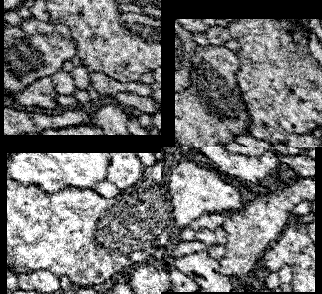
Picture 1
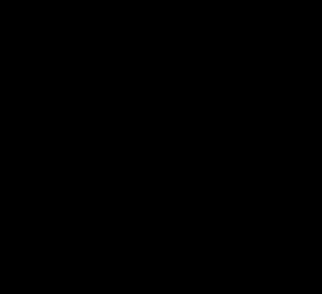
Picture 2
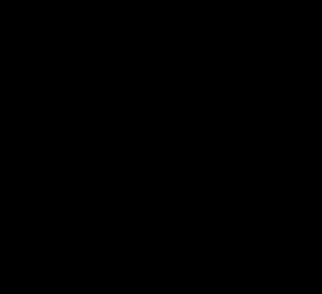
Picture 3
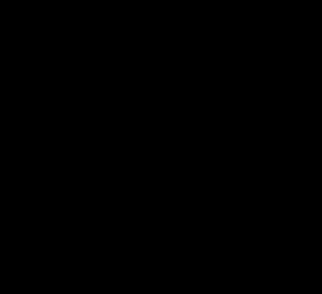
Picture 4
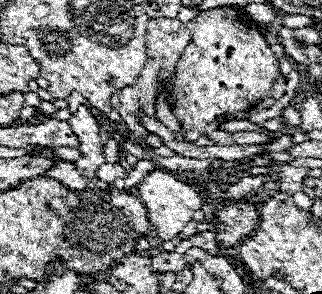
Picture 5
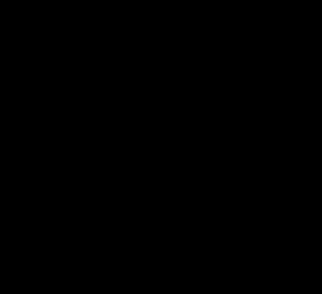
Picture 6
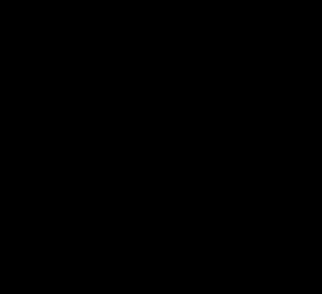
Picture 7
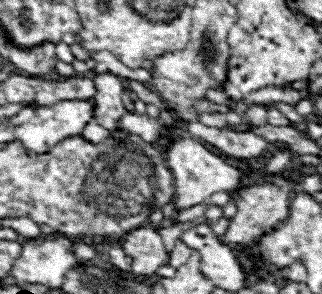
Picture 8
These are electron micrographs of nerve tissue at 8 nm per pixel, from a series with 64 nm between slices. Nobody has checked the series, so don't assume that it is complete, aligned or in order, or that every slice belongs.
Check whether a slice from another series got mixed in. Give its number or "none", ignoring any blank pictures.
none

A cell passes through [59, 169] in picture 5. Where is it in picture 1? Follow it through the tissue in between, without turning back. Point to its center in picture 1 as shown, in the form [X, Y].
[108, 190]

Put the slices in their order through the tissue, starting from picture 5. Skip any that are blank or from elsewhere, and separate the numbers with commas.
5, 8, 1

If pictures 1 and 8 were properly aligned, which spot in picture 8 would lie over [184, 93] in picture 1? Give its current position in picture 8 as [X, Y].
[176, 52]

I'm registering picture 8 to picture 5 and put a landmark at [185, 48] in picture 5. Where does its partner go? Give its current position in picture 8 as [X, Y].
[233, 28]

